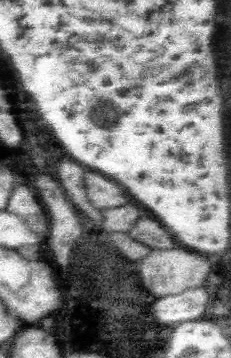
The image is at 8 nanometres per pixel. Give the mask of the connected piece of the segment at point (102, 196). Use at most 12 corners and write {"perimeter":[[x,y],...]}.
{"perimeter":[[84,171],[88,201],[96,209],[120,207],[128,195],[104,175]]}

